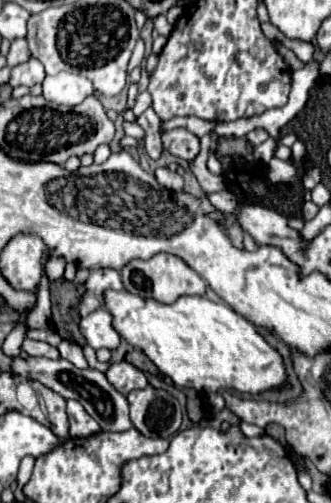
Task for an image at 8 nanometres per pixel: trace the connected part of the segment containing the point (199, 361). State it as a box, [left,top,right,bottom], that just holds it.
[104,291,288,395]

